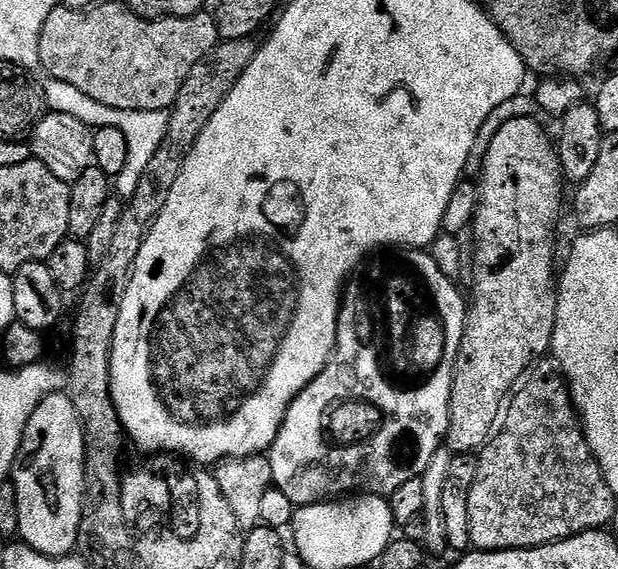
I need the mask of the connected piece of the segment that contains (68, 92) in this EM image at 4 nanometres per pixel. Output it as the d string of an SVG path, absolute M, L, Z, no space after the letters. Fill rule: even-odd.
M46 79L43 84L44 101L46 107L52 111L63 114L70 114L73 118L85 122L93 129L103 127L117 128L125 137L127 142L128 154L127 162L120 174L115 177L113 182L114 191L123 196L122 199L128 200L136 193L137 185L148 170L149 162L156 156L157 150L167 137L168 122L170 115L168 111L125 111L117 110L115 107L104 106L81 90L67 82L60 80Z

